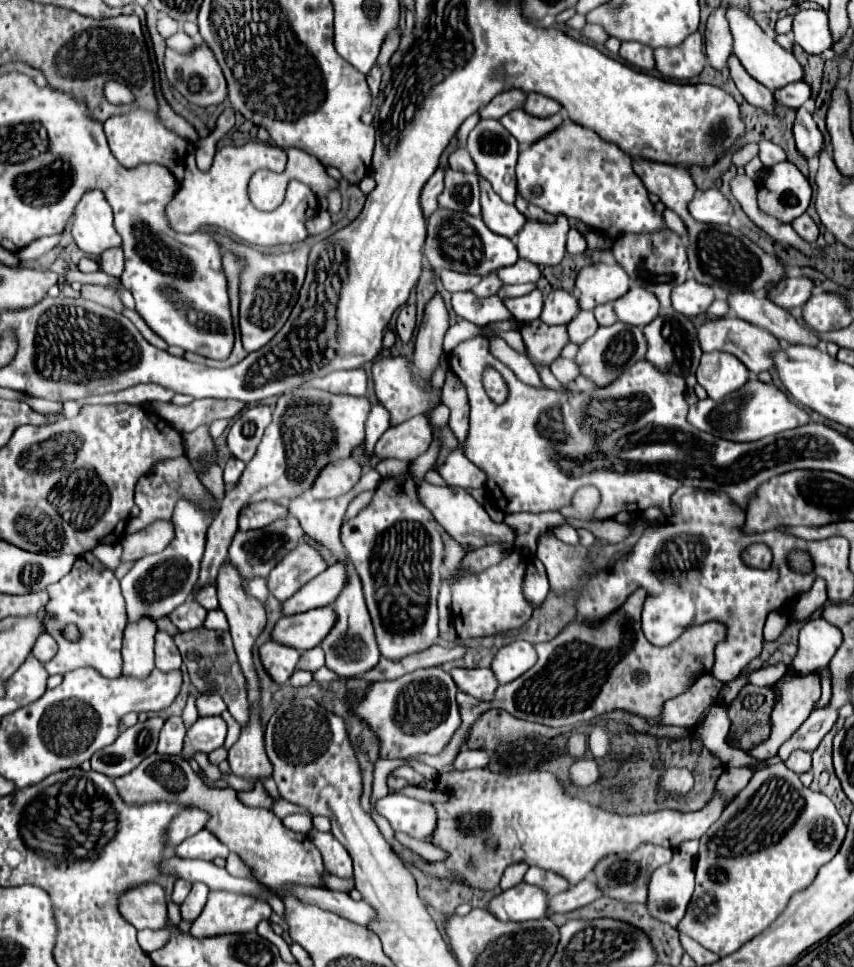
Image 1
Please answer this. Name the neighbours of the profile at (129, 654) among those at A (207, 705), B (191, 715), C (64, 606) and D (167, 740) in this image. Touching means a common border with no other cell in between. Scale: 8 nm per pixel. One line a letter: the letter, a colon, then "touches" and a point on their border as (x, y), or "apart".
A: apart
B: apart
C: touches (121, 648)
D: apart

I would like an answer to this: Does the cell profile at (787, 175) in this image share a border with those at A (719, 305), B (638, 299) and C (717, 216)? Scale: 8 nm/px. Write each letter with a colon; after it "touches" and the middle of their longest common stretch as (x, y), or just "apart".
A: apart
B: apart
C: apart

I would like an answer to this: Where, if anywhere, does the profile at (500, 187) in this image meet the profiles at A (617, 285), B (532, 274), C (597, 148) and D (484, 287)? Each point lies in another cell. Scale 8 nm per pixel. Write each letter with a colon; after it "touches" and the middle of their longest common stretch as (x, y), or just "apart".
A: apart
B: apart
C: touches (515, 170)
D: apart

